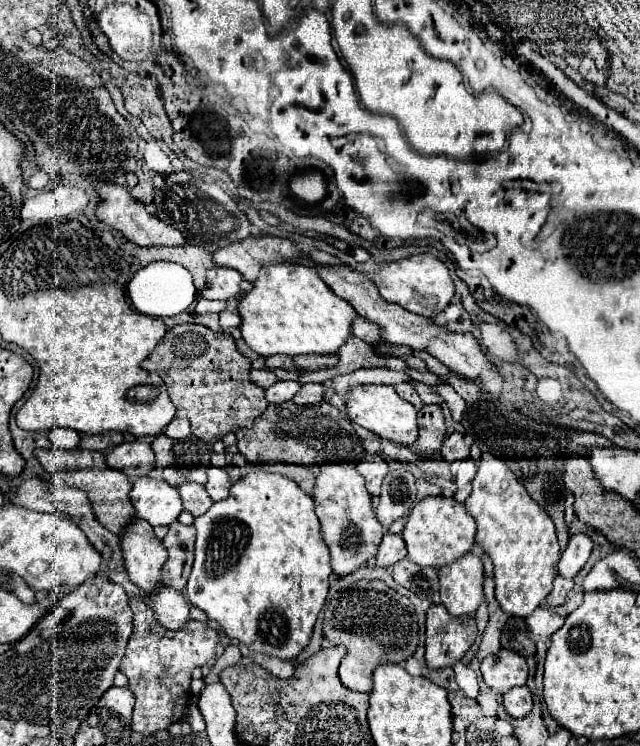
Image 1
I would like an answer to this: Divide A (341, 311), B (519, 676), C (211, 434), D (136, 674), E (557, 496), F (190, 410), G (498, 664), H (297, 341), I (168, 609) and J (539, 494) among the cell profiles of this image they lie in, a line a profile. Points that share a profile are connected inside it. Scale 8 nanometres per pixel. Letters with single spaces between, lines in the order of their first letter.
A H
B G
C F
D
E J
I

